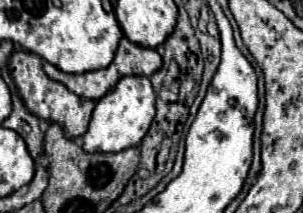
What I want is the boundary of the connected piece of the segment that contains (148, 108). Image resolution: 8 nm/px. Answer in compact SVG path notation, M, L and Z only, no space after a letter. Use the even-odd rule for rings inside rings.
M125 75L117 81L117 85L109 93L105 93L95 103L91 123L83 135L83 149L89 153L93 151L117 153L127 147L135 147L145 137L153 117L155 117L155 91L151 87L149 77Z

